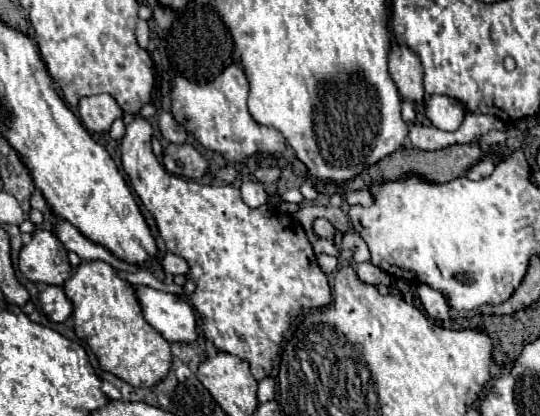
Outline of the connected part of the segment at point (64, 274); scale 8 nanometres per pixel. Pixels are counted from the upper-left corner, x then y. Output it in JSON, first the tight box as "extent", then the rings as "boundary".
{"extent":[18,231,72,285],"boundary":[[[52,231],[32,235],[32,241],[20,251],[18,267],[26,279],[46,285],[62,285],[72,275],[66,249]]]}

